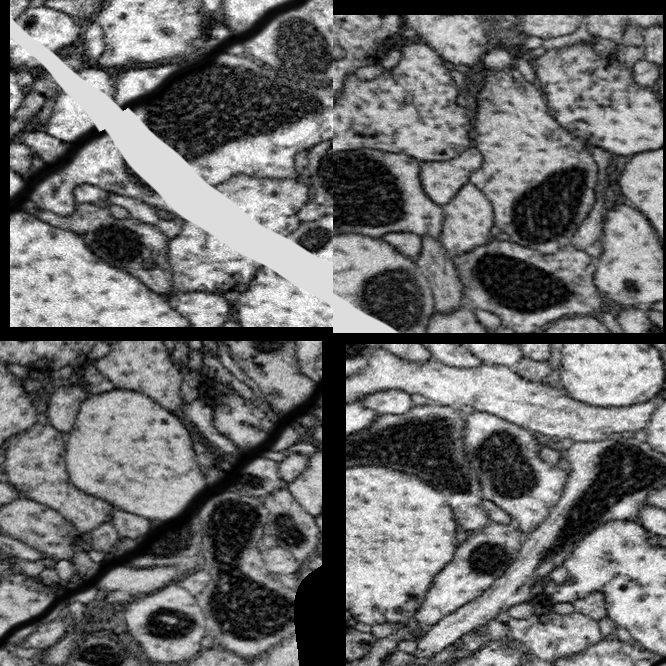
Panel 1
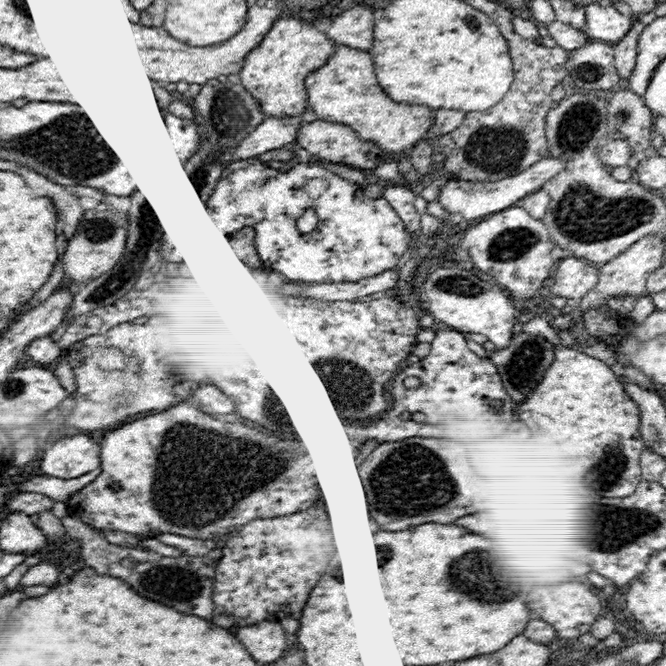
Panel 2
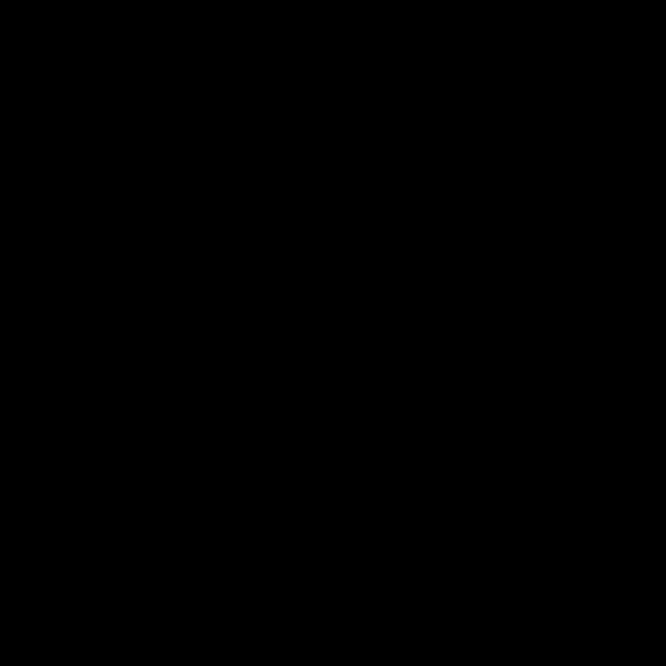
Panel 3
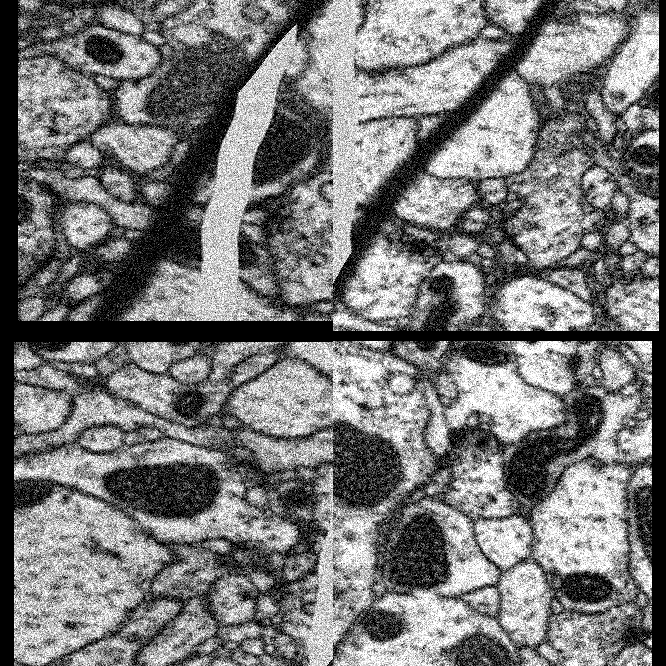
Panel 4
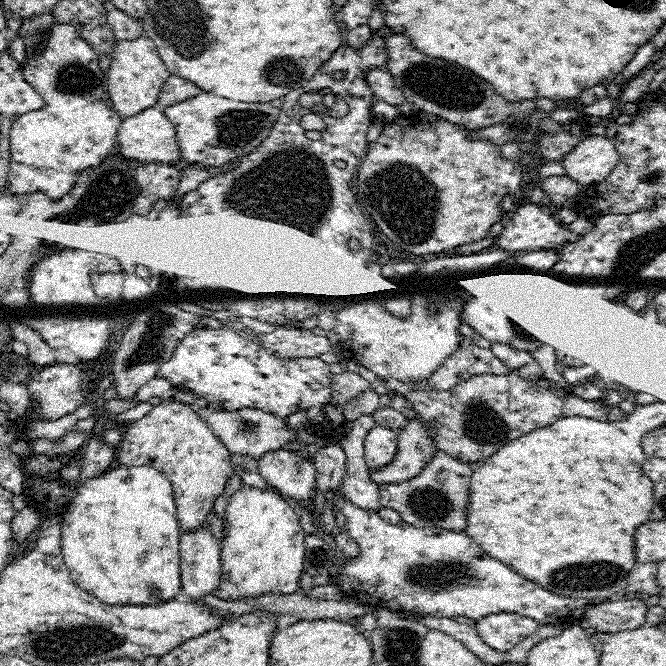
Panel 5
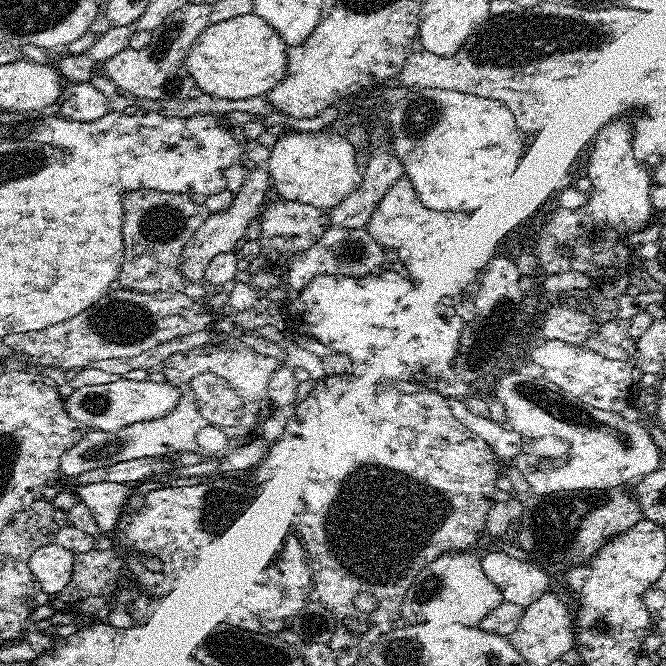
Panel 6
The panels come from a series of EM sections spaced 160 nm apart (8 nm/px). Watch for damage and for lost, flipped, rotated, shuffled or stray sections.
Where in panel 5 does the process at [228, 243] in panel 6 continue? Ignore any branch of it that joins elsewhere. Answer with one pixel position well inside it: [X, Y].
[413, 447]

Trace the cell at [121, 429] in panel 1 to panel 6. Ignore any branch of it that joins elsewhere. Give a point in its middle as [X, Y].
[471, 161]

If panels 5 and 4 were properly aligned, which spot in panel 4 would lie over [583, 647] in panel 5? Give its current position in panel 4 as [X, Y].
[25, 423]

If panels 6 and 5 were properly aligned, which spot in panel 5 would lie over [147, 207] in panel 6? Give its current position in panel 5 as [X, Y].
[443, 523]

